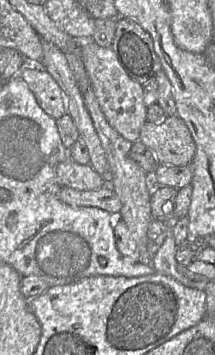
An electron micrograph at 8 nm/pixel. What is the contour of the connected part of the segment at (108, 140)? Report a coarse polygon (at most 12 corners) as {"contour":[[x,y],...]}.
{"contour":[[91,86],[83,98],[106,154],[119,217],[147,250],[151,180],[130,156],[133,143],[107,121]]}

